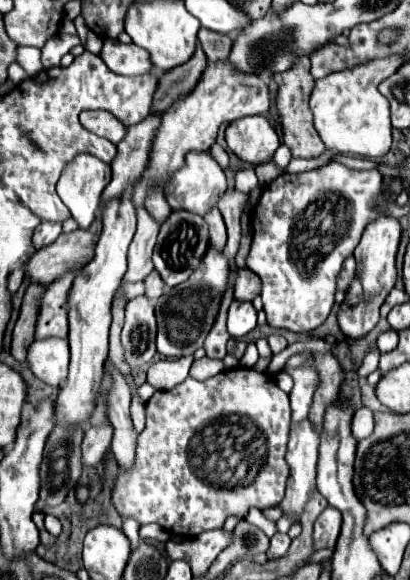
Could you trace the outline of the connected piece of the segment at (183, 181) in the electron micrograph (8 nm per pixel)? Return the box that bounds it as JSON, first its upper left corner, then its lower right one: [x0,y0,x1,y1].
[163,151,227,215]

